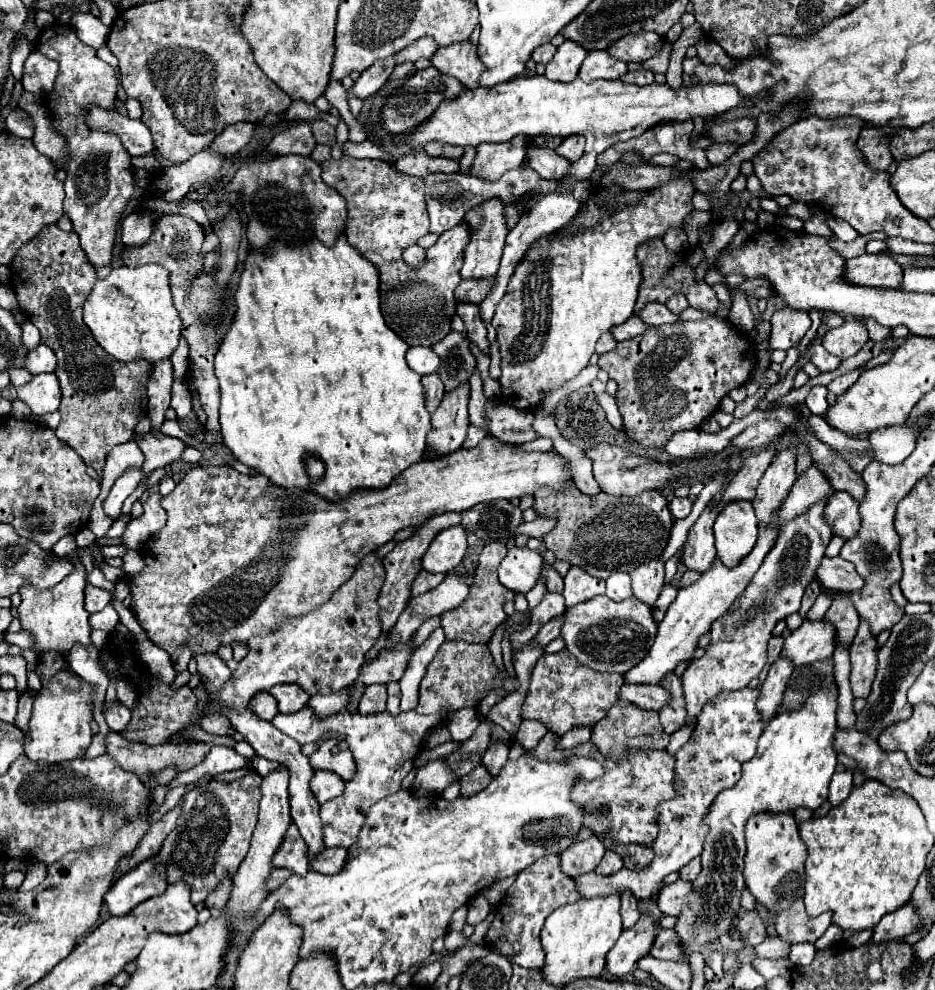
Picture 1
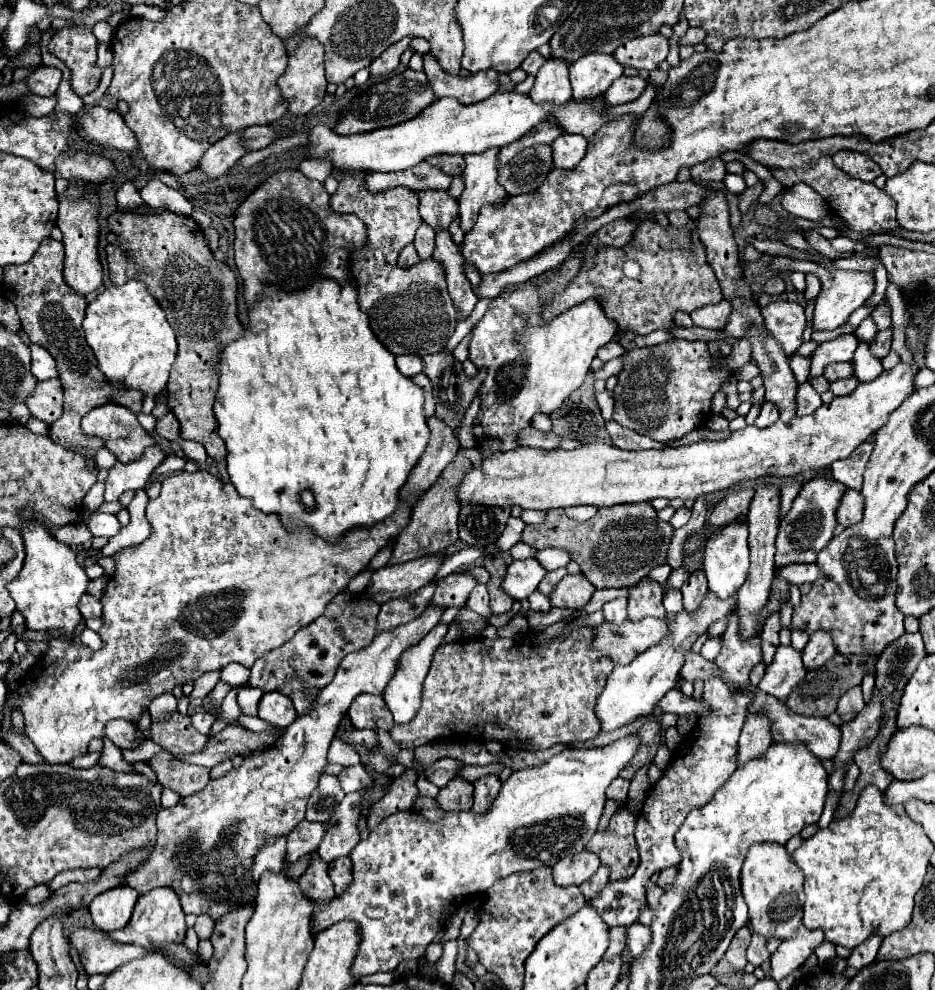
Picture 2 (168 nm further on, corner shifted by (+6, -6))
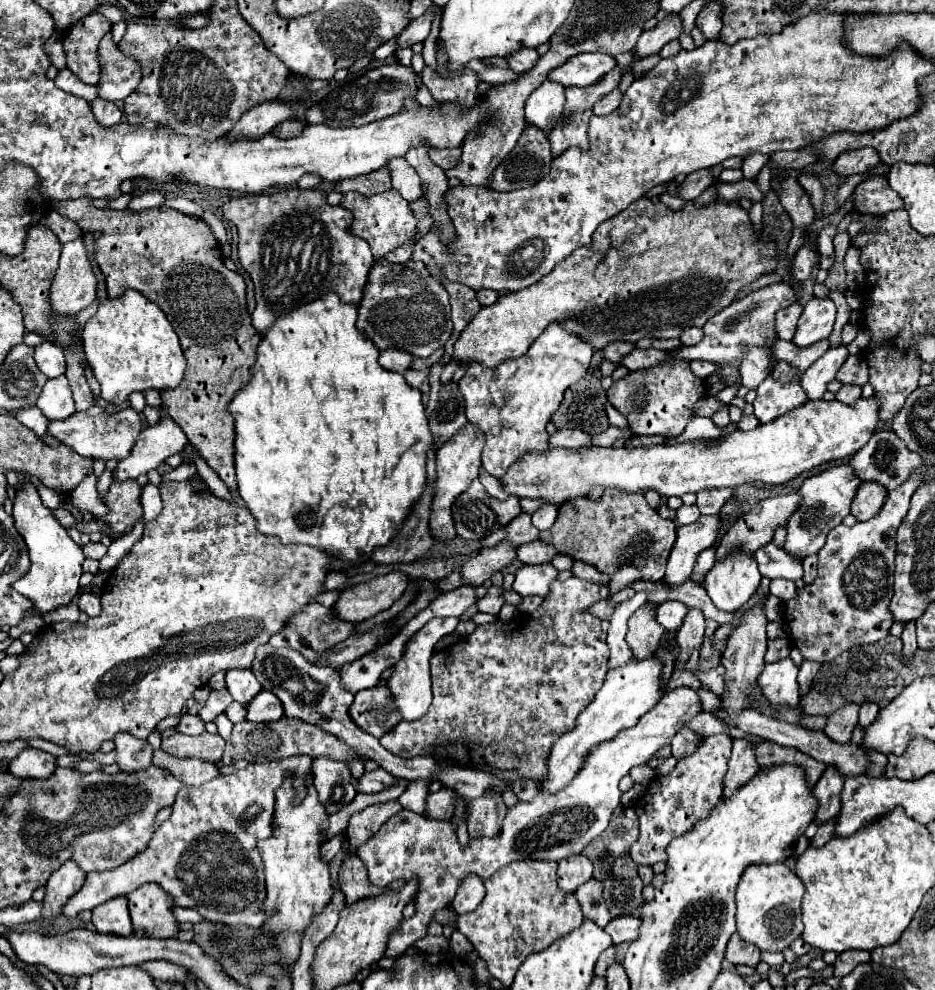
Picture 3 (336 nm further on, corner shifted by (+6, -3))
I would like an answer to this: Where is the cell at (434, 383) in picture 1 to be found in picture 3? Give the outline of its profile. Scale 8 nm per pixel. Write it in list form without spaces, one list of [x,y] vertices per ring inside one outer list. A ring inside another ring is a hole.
[[[409,369],[409,371],[405,373],[405,381],[407,381],[411,387],[415,387],[415,389],[421,391],[423,403],[427,405],[427,403],[429,403],[429,371],[427,371],[427,369],[425,369],[425,371],[413,371],[413,369]]]

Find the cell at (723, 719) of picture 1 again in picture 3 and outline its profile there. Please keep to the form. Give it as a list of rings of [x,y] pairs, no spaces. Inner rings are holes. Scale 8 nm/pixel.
[[[729,735],[705,737],[705,741],[701,743],[701,749],[697,749],[697,753],[693,753],[693,757],[685,757],[685,759],[677,761],[677,765],[671,773],[657,775],[651,781],[645,795],[635,805],[635,813],[637,813],[637,819],[639,819],[639,839],[631,847],[631,857],[633,857],[635,863],[655,865],[657,861],[667,861],[669,843],[675,837],[689,833],[695,827],[695,823],[705,819],[711,813],[711,809],[721,801],[721,781],[723,781],[723,775],[725,775],[725,769],[727,769],[731,743],[733,743],[733,739]]]

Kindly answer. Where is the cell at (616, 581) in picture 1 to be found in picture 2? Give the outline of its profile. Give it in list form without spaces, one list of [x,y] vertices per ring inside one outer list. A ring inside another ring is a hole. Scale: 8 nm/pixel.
[[[621,596],[621,598],[615,598],[611,602],[607,602],[603,606],[603,614],[605,614],[605,620],[613,620],[613,622],[621,622],[627,618],[627,598]]]

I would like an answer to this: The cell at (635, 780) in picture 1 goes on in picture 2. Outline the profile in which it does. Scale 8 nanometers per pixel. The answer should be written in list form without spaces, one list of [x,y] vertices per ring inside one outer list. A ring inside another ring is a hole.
[[[615,778],[615,780],[611,782],[611,786],[607,788],[607,800],[617,802],[619,810],[621,810],[621,808],[625,808],[625,804],[627,804],[627,792],[629,792],[629,784],[631,784],[629,780]]]

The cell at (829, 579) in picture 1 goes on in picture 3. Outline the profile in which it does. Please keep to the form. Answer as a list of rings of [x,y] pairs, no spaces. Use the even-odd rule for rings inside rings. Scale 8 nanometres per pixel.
[[[773,543],[765,545],[765,549],[757,549],[757,553],[753,553],[753,559],[757,561],[763,577],[769,577],[769,579],[783,577],[791,581],[797,581],[803,577],[801,563],[795,561],[787,551],[775,547]]]

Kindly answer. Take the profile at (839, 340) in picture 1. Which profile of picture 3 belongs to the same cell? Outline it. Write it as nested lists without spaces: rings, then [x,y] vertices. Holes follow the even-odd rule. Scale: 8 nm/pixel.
[[[841,345],[837,349],[829,349],[821,359],[817,359],[803,375],[801,375],[801,387],[807,393],[809,399],[821,399],[827,391],[827,385],[835,379],[839,367],[847,359],[847,347]]]

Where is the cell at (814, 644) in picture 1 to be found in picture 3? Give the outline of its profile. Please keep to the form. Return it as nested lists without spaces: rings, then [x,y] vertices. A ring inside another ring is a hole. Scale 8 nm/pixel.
[[[789,657],[777,663],[767,663],[761,677],[757,679],[757,685],[765,701],[773,707],[781,707],[781,705],[797,707],[799,705],[797,673],[799,669],[793,665]]]

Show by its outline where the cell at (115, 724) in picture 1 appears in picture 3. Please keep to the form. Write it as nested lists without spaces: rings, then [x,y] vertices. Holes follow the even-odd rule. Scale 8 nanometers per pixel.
[[[121,733],[115,741],[115,753],[117,753],[117,765],[123,773],[137,773],[151,765],[153,749],[147,741],[141,741],[137,737],[129,737],[127,733]]]

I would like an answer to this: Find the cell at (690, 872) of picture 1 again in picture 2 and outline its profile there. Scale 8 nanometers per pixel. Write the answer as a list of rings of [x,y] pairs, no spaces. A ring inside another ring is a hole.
[[[673,866],[673,868],[667,868],[665,872],[661,872],[659,874],[659,886],[663,888],[663,890],[669,890],[671,888],[671,884],[675,884],[675,878],[677,878],[677,866]]]

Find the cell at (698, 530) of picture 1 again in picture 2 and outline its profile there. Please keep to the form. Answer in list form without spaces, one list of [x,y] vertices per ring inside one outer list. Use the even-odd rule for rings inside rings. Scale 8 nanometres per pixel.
[[[697,566],[691,572],[691,576],[683,584],[681,592],[683,592],[683,606],[689,608],[689,612],[693,608],[697,608],[697,604],[701,602],[701,596],[705,596],[705,592],[707,592],[707,580],[705,580],[705,572],[701,566]]]

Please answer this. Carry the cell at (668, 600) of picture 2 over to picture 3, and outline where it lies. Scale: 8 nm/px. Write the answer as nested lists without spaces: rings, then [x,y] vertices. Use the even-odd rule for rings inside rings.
[[[665,601],[657,607],[657,623],[667,631],[679,629],[687,611],[687,605],[681,601]]]

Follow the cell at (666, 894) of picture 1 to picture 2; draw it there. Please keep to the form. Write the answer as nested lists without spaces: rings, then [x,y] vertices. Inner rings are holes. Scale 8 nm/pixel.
[[[653,882],[647,884],[647,902],[649,902],[649,908],[651,908],[651,910],[657,910],[659,898],[661,898],[663,894],[665,894],[665,890],[659,888],[657,884],[653,884]]]

